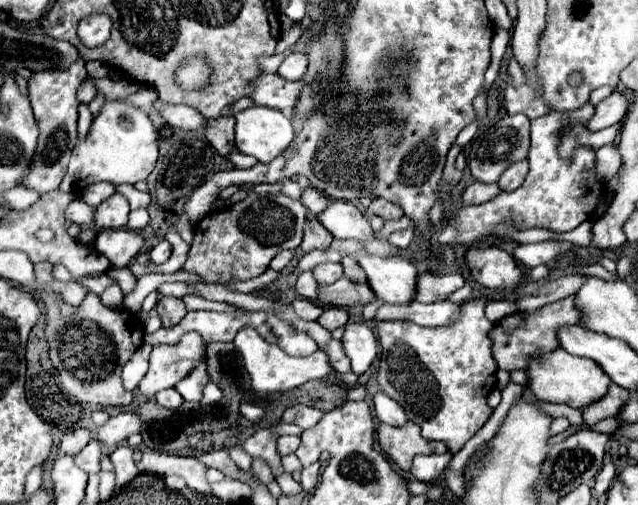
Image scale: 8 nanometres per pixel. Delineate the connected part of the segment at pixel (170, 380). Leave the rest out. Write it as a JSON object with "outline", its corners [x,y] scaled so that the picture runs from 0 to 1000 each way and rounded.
{"outline":[[[307,655],[288,659],[276,683],[241,687],[235,699],[235,731],[216,766],[223,782],[238,790],[248,774],[273,766],[313,715],[320,687],[323,679]]]}

